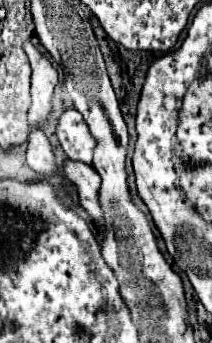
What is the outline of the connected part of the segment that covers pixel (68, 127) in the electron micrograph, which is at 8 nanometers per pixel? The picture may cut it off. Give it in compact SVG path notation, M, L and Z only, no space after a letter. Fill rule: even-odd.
M76 109L62 113L56 135L68 159L92 165L92 153L94 153L96 143L94 143L92 133L88 131L88 125L84 123L84 117Z

